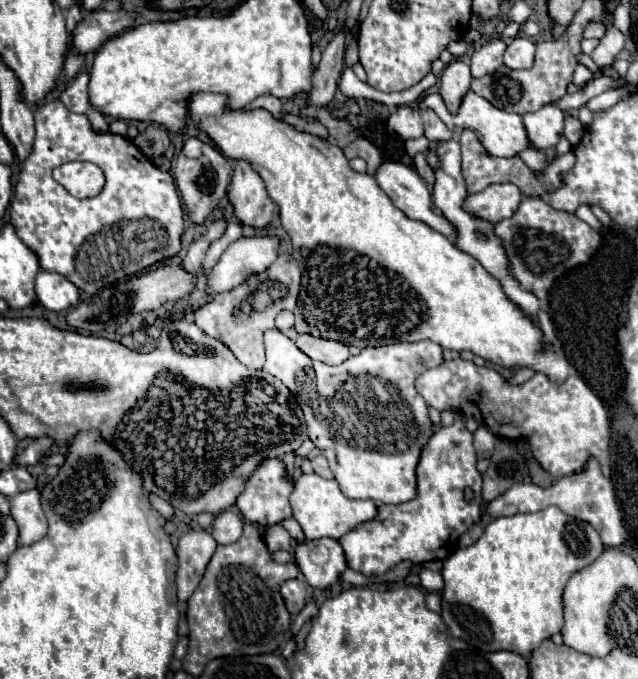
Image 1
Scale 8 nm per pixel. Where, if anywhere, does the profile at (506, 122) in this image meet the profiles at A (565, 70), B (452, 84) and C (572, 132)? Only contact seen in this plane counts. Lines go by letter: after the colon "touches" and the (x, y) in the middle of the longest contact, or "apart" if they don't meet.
A: touches (493, 104)
B: touches (447, 108)
C: apart

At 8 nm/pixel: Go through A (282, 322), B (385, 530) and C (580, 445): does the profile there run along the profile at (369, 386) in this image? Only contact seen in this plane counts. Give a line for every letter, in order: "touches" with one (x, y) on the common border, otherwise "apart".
A: touches (281, 331)
B: touches (415, 474)
C: touches (415, 381)

